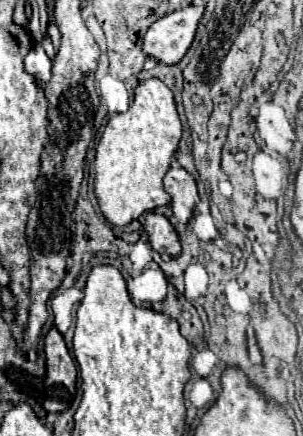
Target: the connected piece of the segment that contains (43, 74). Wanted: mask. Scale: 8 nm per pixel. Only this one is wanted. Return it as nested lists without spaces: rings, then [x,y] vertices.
[[[35,44],[31,48],[31,52],[25,56],[25,70],[29,74],[33,74],[39,82],[43,82],[43,84],[49,82],[49,78],[51,78],[51,60],[45,54],[41,44]]]

